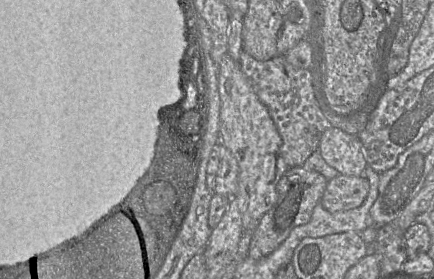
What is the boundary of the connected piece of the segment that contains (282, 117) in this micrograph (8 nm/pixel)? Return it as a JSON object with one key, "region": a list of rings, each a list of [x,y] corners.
{"region":[[[244,50],[241,52],[240,65],[277,127],[282,138],[280,153],[285,163],[289,168],[302,167],[318,150],[322,134],[333,127],[317,104],[311,70],[292,66],[285,55],[258,61]]]}

